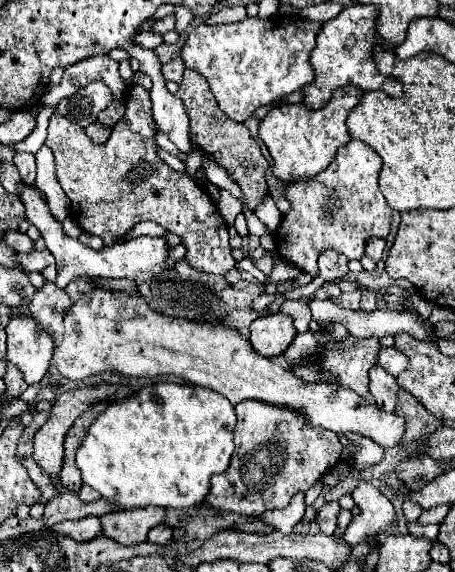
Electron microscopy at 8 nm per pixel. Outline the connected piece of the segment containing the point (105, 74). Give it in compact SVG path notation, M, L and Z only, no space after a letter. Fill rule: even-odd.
M92 55L74 65L68 65L64 69L64 77L62 77L60 85L52 85L46 91L46 95L42 97L42 103L46 107L54 107L60 99L74 95L80 87L84 87L92 81L104 81L108 85L108 89L112 91L114 99L124 97L126 81L118 73L118 63L114 59L110 59L108 55Z

